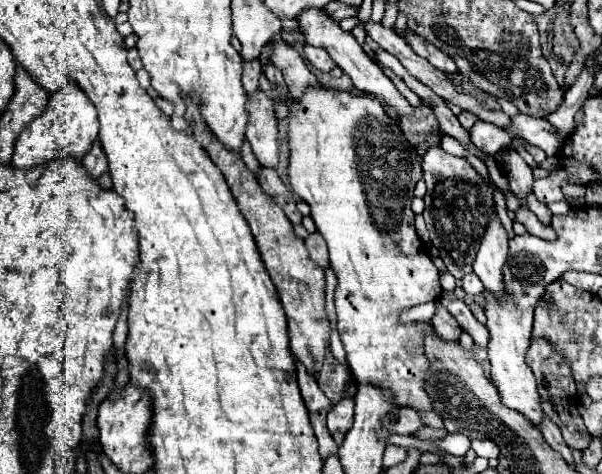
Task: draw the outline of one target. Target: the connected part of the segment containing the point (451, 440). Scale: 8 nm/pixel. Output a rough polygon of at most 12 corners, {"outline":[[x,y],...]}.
{"outline":[[448,434],[436,444],[454,456],[466,456],[470,440]]}

